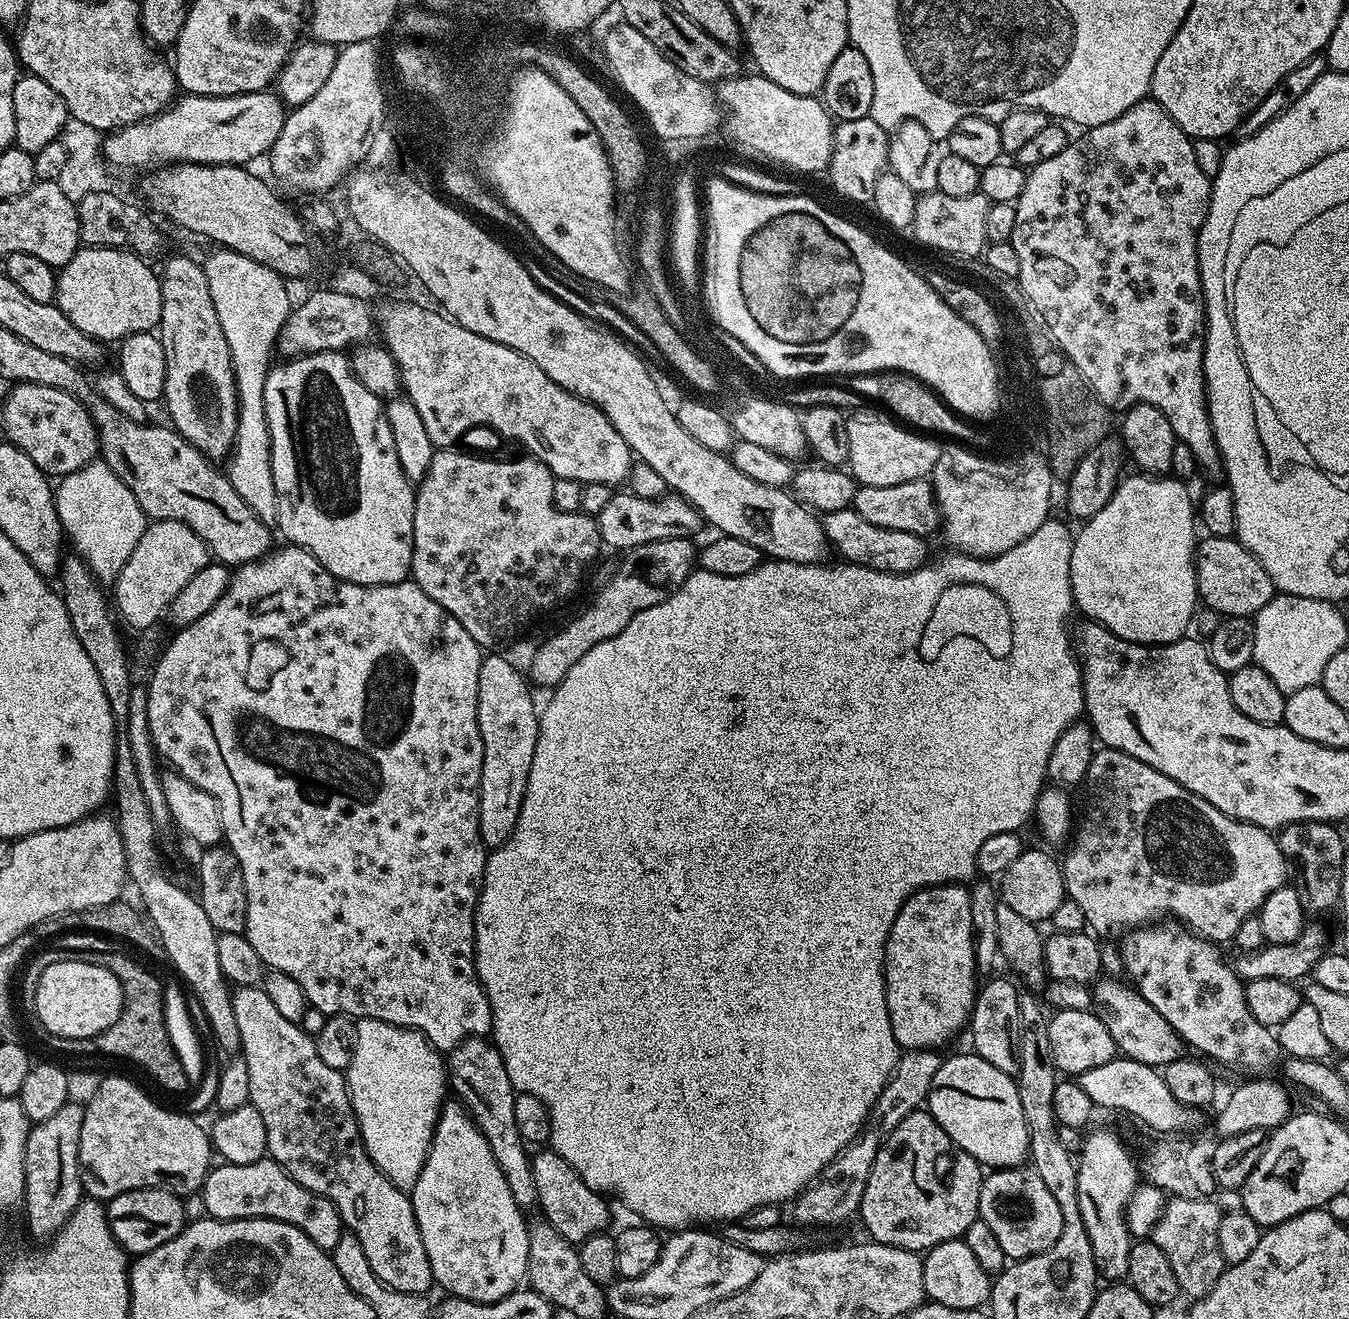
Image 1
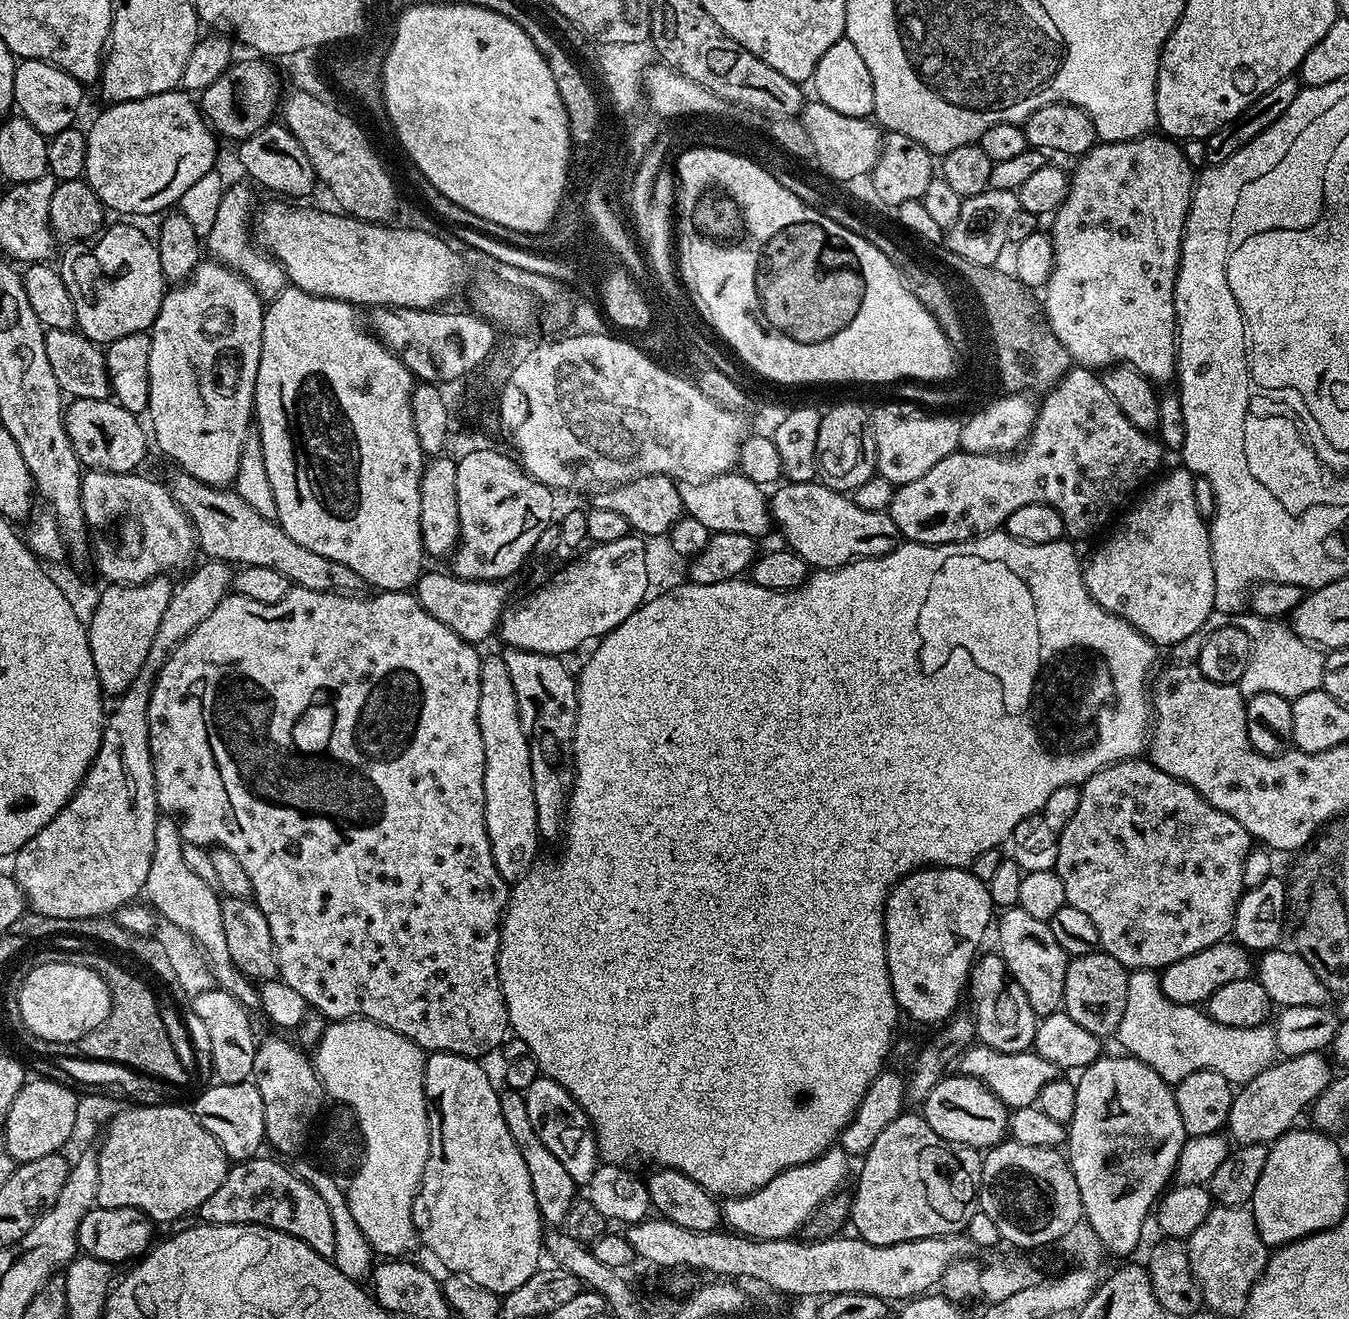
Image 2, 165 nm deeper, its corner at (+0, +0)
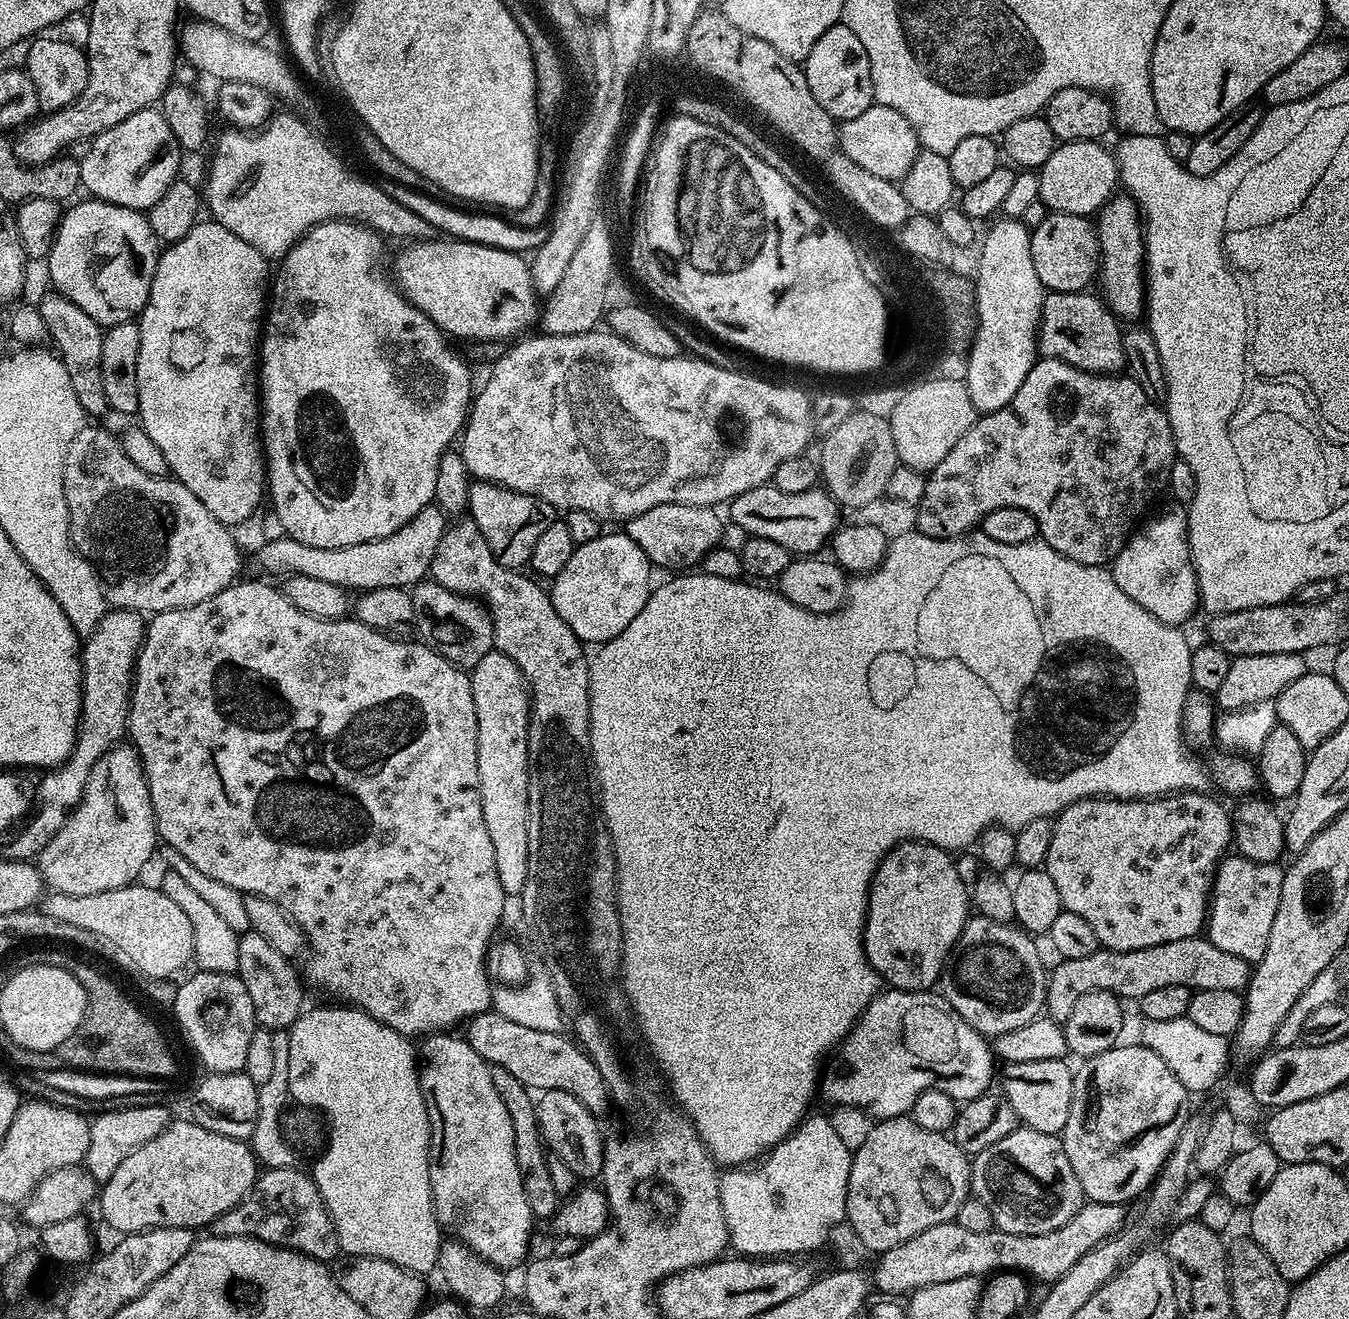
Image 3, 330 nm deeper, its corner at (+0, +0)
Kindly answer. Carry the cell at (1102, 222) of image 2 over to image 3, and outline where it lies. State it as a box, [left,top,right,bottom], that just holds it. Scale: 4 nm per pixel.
[1095,194,1146,321]

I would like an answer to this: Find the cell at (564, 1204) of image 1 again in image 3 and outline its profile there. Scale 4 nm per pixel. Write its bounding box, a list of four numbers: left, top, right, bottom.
[491,1065,562,1221]

